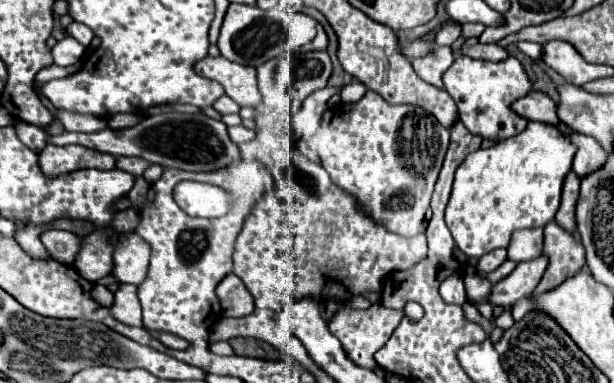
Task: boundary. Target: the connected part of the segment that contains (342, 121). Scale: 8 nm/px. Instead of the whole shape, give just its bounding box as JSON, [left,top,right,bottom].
[317,90,449,236]

